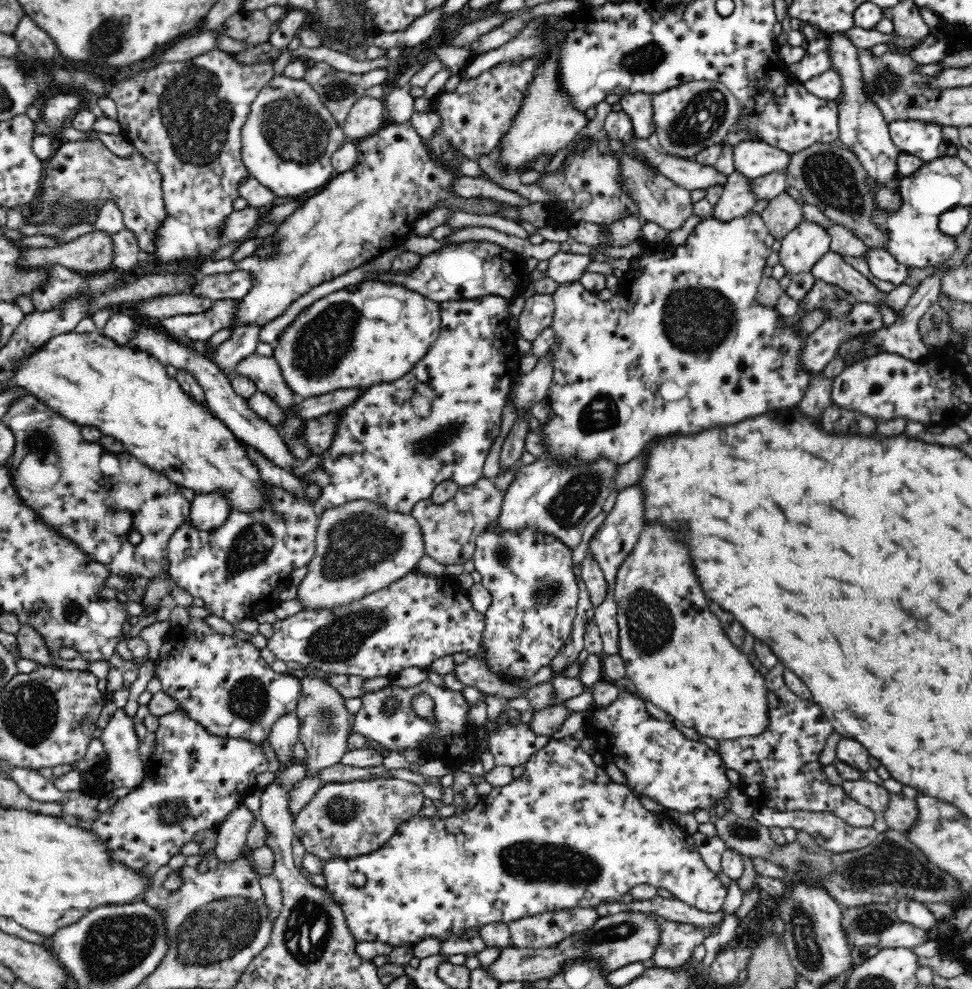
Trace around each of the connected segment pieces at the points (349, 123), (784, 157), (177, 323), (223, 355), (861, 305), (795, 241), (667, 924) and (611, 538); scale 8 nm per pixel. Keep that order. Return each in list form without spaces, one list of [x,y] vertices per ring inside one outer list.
[[[362,96],[350,108],[342,124],[347,140],[358,142],[376,133],[388,122],[385,107],[379,98]]]
[[[740,141],[733,146],[735,170],[755,179],[771,172],[787,174],[790,154],[762,141]]]
[[[224,299],[216,300],[214,304],[205,310],[204,312],[198,314],[176,314],[176,316],[169,316],[168,318],[160,320],[157,324],[167,332],[167,334],[174,338],[176,342],[186,342],[191,341],[196,344],[208,342],[208,340],[213,336],[218,330],[223,328],[233,327],[233,316],[237,311],[237,302],[239,300]]]
[[[246,324],[246,326],[234,328],[232,336],[226,342],[222,342],[211,356],[215,366],[225,375],[228,375],[236,368],[236,364],[240,364],[240,360],[248,358],[248,355],[255,354],[261,327]]]
[[[854,301],[851,309],[845,315],[840,315],[835,319],[827,318],[822,326],[819,326],[807,336],[800,365],[802,365],[802,369],[806,369],[812,374],[818,373],[836,356],[837,351],[847,341],[856,339],[859,336],[858,334],[874,332],[882,327],[884,327],[882,314],[876,306],[866,302]]]
[[[803,219],[792,232],[784,236],[779,262],[792,276],[811,273],[815,262],[830,252],[830,244],[831,237],[822,226]]]
[[[651,912],[649,916],[659,924],[659,939],[653,952],[653,960],[658,968],[682,968],[690,965],[695,946],[705,938],[716,934],[716,930],[698,928],[688,923],[677,923]]]
[[[636,485],[622,489],[616,495],[616,502],[607,514],[600,528],[589,542],[590,556],[598,563],[604,573],[607,588],[614,590],[615,580],[620,565],[631,554],[634,545],[640,538],[644,522],[644,497],[643,490]]]

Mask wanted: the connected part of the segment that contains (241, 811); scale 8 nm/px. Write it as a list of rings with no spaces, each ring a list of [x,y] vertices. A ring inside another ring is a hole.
[[[240,803],[222,822],[221,828],[217,831],[218,838],[214,846],[214,855],[222,861],[232,862],[239,857],[244,849],[244,842],[248,832],[252,829],[256,816]]]

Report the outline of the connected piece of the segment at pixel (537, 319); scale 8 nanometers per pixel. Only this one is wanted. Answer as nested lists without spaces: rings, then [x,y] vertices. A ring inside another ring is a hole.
[[[535,293],[527,298],[517,319],[518,332],[522,339],[530,344],[534,343],[534,340],[540,336],[540,332],[553,323],[554,312],[553,295]]]

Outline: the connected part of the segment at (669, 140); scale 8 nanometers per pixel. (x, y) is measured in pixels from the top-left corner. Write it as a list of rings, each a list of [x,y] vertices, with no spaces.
[[[692,81],[651,94],[652,120],[664,153],[693,158],[703,148],[720,145],[740,114],[738,99],[720,81]]]

